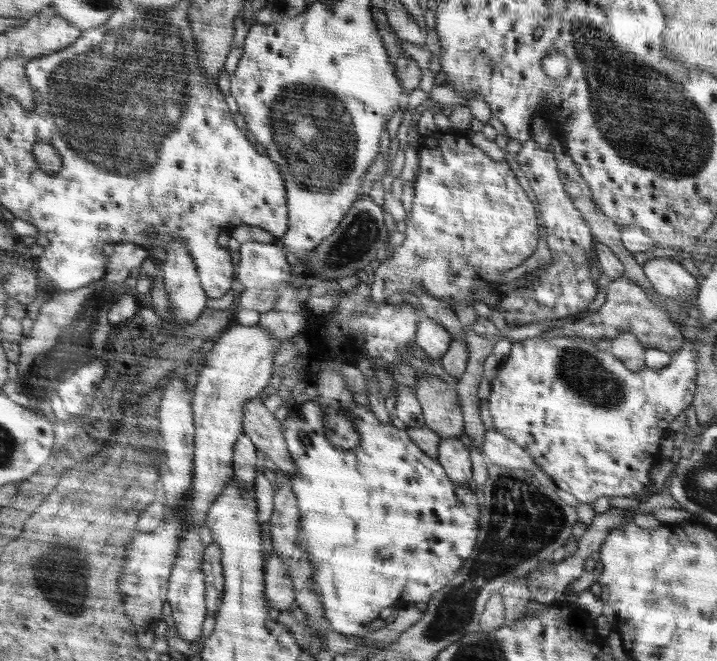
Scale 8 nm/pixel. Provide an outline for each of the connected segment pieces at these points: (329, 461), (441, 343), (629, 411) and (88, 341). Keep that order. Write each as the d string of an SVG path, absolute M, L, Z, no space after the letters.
M316 402L292 408L281 422L281 429L295 464L289 484L297 500L302 500L302 518L314 516L314 526L302 523L299 534L302 547L316 569L314 589L326 596L326 616L330 616L329 625L334 632L364 638L370 624L382 620L384 608L402 601L415 606L419 601L433 600L452 580L480 537L481 498L469 485L450 480L437 458L422 452L405 430L378 420L370 406L357 404L352 413L361 435L360 448L354 452L338 450L329 440L325 433L325 409Z
M422 317L415 342L433 359L439 359L450 346L451 334L435 320Z
M567 336L525 338L513 342L509 358L499 366L496 378L491 381L490 398L487 400L489 411L493 418L495 430L522 447L545 475L548 472L547 475L553 486L558 486L560 490L570 492L578 502L592 505L601 496L638 496L638 498L646 498L647 500L650 494L656 493L655 487L650 484L650 468L660 458L660 452L658 452L660 450L660 438L662 438L664 430L668 428L668 424L688 408L696 398L697 360L697 344L684 341L681 349L672 354L672 359L666 368L654 369L645 366L642 370L634 372L626 367L622 360L618 360L618 357L614 356L612 352L600 351L596 345L582 338L574 338L573 336L570 338Z
M103 277L76 290L52 290L50 298L41 306L38 318L33 322L30 337L20 342L22 354L18 378L10 379L3 391L28 408L40 408L55 424L56 417L47 395L56 390L63 380L70 378L77 368L104 353L107 340L115 331L109 322L108 311L115 300L125 293L123 287L124 284L112 284L104 281Z

